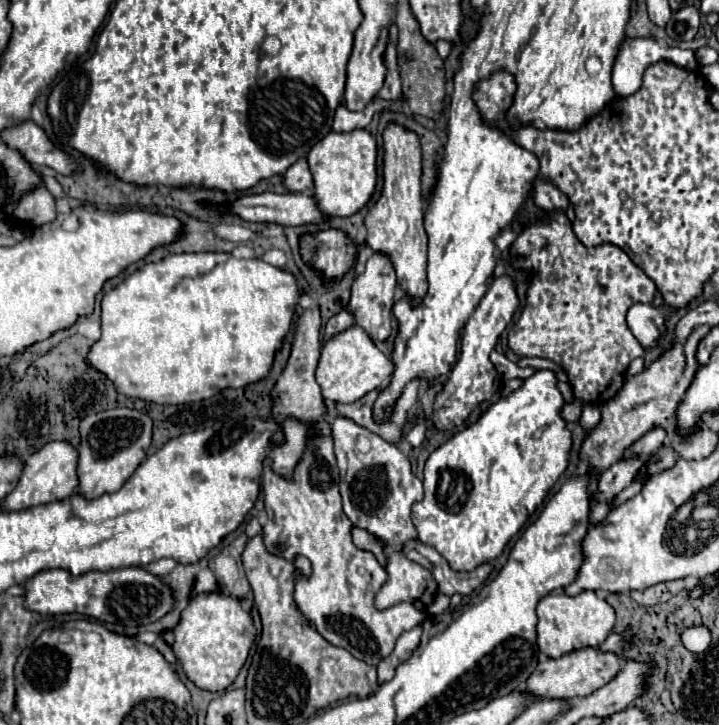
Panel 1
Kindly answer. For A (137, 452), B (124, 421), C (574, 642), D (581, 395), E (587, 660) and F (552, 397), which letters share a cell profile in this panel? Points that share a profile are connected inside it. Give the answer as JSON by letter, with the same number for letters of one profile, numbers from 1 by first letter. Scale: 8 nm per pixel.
{"A":1,"B":1,"C":2,"D":3,"E":4,"F":5}

